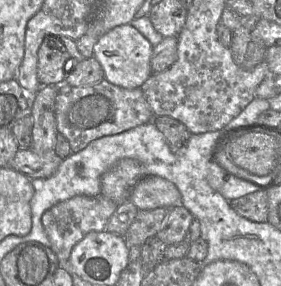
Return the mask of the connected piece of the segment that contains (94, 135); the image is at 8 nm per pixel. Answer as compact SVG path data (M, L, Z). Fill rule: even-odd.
M103 78L96 84L83 87L59 85L55 117L58 133L68 140L71 152L78 153L98 138L152 122L155 115L140 88L125 89Z

